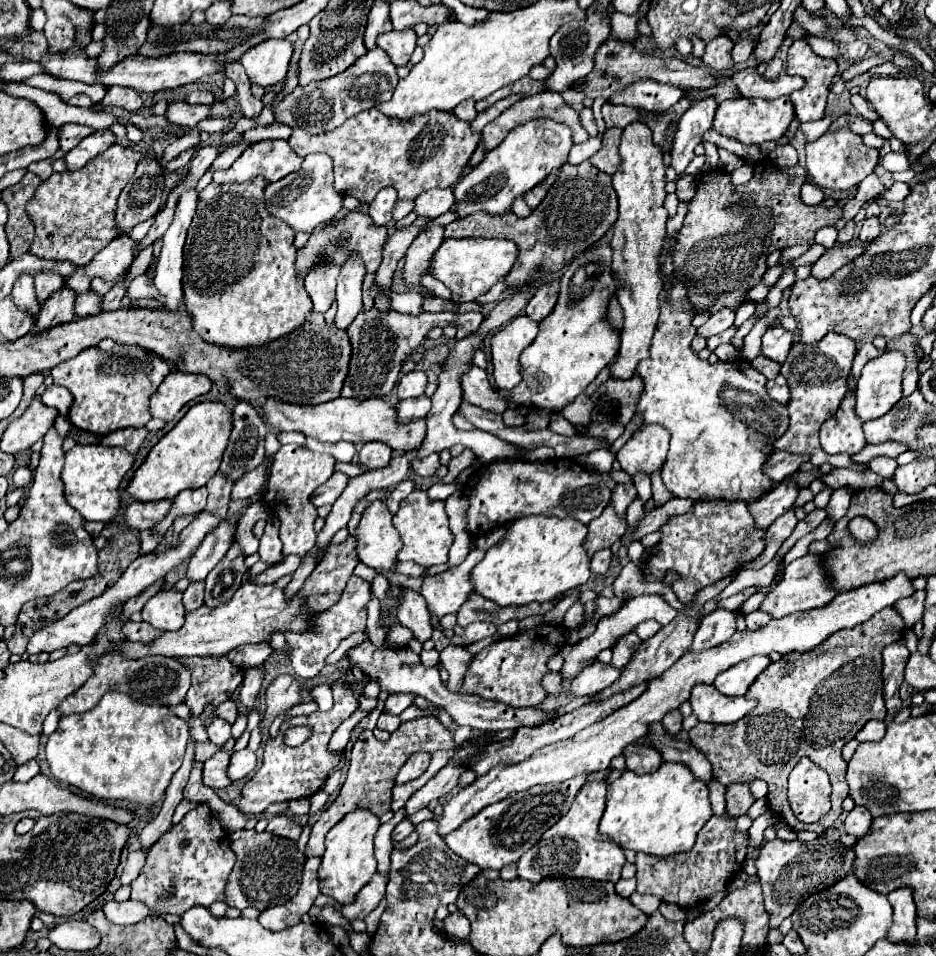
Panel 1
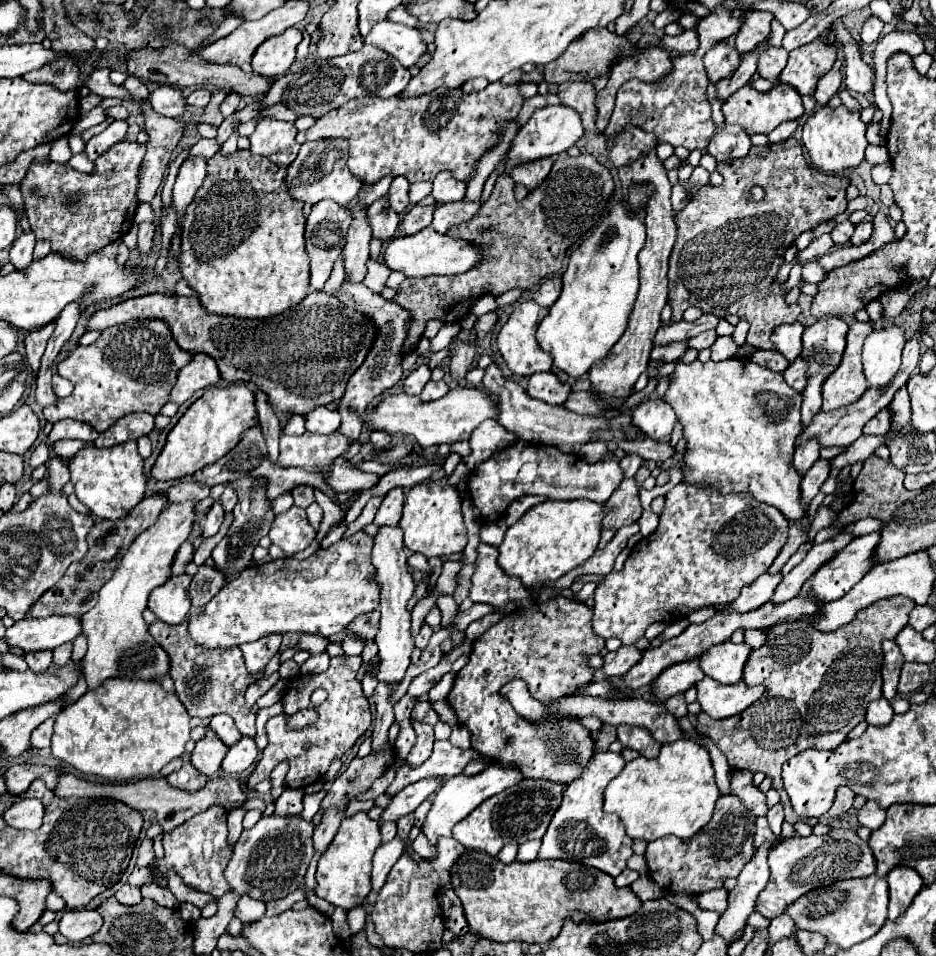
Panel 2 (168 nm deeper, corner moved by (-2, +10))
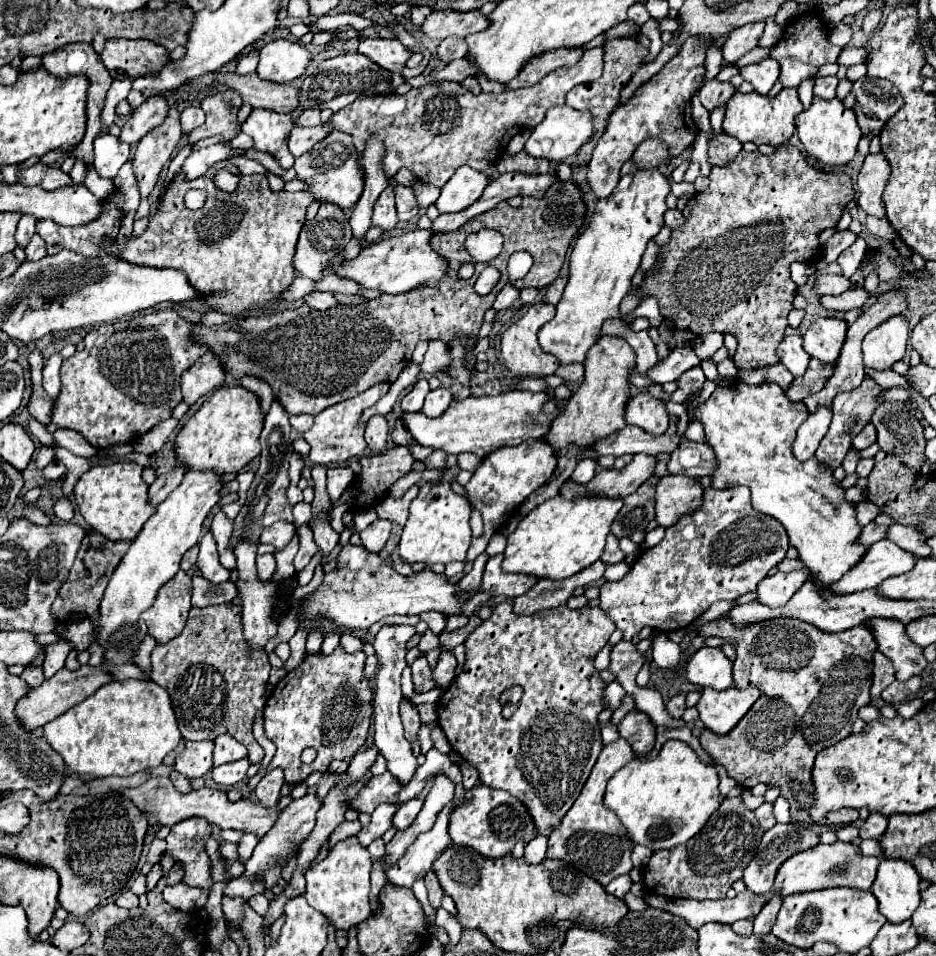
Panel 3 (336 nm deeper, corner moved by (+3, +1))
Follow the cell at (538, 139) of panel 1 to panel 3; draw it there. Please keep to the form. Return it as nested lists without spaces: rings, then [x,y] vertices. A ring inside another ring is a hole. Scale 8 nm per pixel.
[[[553,107],[547,111],[545,119],[531,131],[531,137],[525,143],[525,153],[531,157],[541,157],[551,161],[553,165],[565,161],[567,157],[575,155],[583,143],[587,143],[593,135],[593,125],[591,125],[591,115],[577,111],[573,107]]]

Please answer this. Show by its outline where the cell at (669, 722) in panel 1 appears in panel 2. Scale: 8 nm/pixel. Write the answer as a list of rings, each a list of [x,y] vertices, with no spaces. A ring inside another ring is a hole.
[[[676,694],[676,696],[670,696],[666,700],[666,710],[670,710],[670,714],[674,714],[676,718],[680,716],[686,716],[688,710],[686,710],[686,700],[684,700],[684,694]]]

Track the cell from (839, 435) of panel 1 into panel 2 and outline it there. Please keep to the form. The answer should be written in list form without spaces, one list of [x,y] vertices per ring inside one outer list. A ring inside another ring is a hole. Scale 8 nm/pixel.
[[[854,322],[850,326],[842,362],[822,384],[822,410],[828,412],[844,404],[850,404],[858,400],[858,396],[862,396],[862,392],[868,388],[864,372],[862,372],[860,352],[862,352],[864,338],[872,330],[874,330],[872,322],[864,322],[864,324]]]

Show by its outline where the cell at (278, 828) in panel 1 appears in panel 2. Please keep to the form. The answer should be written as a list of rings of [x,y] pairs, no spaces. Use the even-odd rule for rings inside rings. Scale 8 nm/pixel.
[[[286,788],[284,794],[276,800],[276,816],[294,816],[302,812],[302,798],[304,798],[304,790],[294,790],[294,788]]]

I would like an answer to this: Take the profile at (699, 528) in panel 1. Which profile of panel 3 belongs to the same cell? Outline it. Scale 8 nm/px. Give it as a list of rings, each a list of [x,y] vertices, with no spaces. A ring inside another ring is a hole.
[[[707,487],[701,509],[687,513],[677,525],[665,529],[663,541],[643,551],[621,581],[601,585],[599,607],[623,631],[625,641],[633,641],[643,627],[661,633],[685,629],[713,603],[735,601],[755,591],[757,583],[785,557],[787,549],[789,539],[783,525],[751,507],[747,487]]]

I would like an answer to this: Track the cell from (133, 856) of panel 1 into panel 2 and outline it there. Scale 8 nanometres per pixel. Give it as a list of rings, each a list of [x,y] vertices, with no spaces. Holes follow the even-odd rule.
[[[146,838],[140,846],[140,854],[138,854],[138,866],[148,866],[154,860],[154,848],[152,848],[152,840]]]

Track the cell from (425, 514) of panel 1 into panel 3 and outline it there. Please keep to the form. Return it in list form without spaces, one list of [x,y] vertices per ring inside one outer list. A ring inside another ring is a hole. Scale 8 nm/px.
[[[449,481],[425,483],[409,507],[409,519],[403,527],[401,541],[399,541],[401,559],[407,561],[409,565],[413,563],[447,565],[451,561],[463,561],[471,545],[469,517],[471,517],[469,501],[453,493],[449,489]]]

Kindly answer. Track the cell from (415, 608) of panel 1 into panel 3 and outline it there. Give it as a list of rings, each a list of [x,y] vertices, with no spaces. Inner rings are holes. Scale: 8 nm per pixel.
[[[419,655],[419,657],[413,661],[411,669],[413,669],[413,683],[415,683],[415,689],[419,689],[421,693],[425,693],[425,691],[429,691],[429,689],[435,687],[433,679],[431,679],[431,667],[429,667],[425,655]]]

